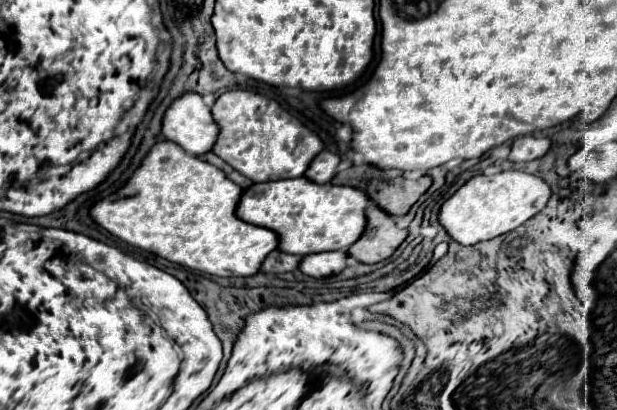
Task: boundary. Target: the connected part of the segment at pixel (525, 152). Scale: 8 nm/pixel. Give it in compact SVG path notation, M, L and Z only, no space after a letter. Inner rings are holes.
M524 135L524 137L516 137L516 139L514 139L512 151L510 151L508 159L510 159L512 163L532 161L532 159L538 159L538 157L546 155L548 149L550 149L550 139L548 139L548 137Z

